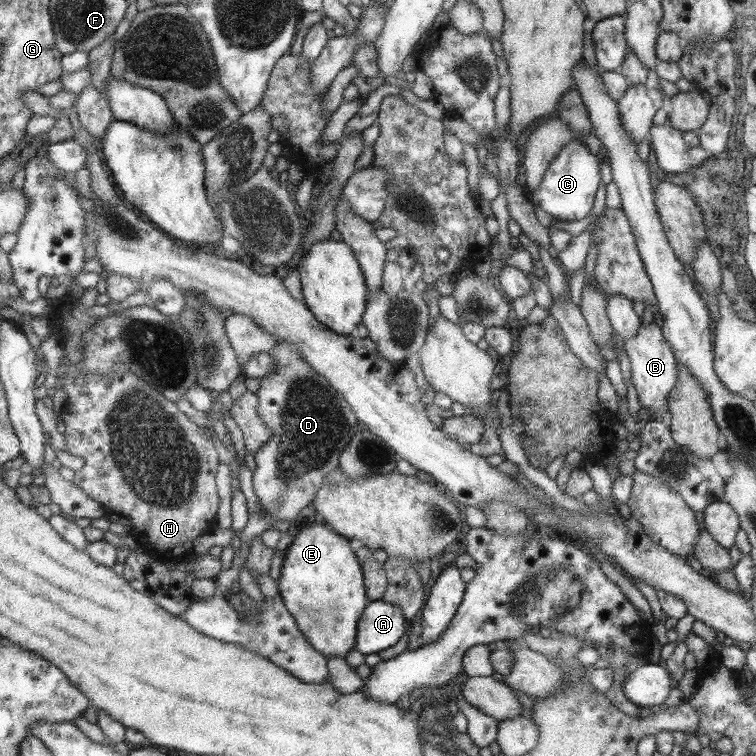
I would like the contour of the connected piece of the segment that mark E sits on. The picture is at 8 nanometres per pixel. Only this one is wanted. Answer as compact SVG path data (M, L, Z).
M320 524L300 530L286 549L277 585L279 594L284 599L287 609L295 617L299 629L326 658L329 659L332 655L345 658L345 654L355 648L359 618L363 616L364 609L368 606L368 598L359 558L350 548L350 542L346 537L342 538L330 527Z

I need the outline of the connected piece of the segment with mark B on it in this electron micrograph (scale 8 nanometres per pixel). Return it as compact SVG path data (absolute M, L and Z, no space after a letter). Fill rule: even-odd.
M654 322L642 324L633 337L624 340L623 348L630 359L632 384L638 392L640 404L649 408L654 421L662 421L660 408L667 403L668 396L675 389L678 380L677 360L672 346L663 334L663 328Z

